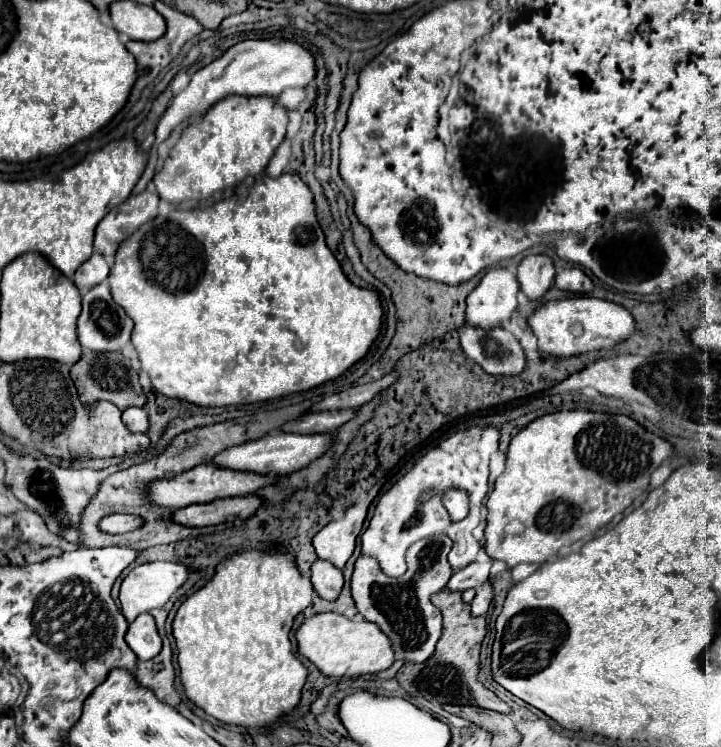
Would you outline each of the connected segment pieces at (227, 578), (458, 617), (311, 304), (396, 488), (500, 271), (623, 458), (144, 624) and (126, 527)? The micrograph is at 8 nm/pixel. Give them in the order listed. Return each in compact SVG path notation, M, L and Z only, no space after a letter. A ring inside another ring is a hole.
M243 552L225 560L201 590L179 606L173 620L181 682L189 700L217 720L243 728L267 728L281 716L293 712L301 702L307 668L291 652L289 632L295 616L311 604L311 596L309 578L297 572L293 558L285 552Z
M441 590L431 596L433 606L437 606L443 614L443 636L437 642L437 648L431 658L427 658L421 664L403 664L397 672L397 682L411 694L421 696L427 702L439 702L439 704L469 704L479 706L487 710L497 710L503 714L509 714L511 708L497 698L491 690L487 690L479 680L479 648L487 634L487 622L485 618L473 618L469 612L469 604L461 602L459 592L447 592Z
M281 174L279 178L261 178L251 188L249 198L243 204L237 204L235 196L229 200L221 200L213 204L211 208L203 210L175 210L169 216L157 216L157 220L151 220L143 224L129 240L123 240L121 248L115 254L115 264L111 268L111 274L107 278L111 286L113 300L127 312L127 316L135 322L131 342L135 350L139 352L143 370L151 376L151 382L157 392L165 396L173 396L179 400L187 400L195 406L241 406L241 404L255 404L265 402L281 396L289 396L295 392L305 392L315 386L321 386L325 382L331 382L345 374L355 362L359 362L373 342L381 334L381 322L383 322L383 306L381 298L375 290L359 288L355 286L337 264L335 256L325 244L325 236L315 220L315 208L311 190L307 184L295 176L295 174Z
M473 426L465 432L457 432L451 438L443 440L439 446L431 448L397 484L393 484L379 500L373 512L373 518L369 522L369 528L361 536L363 554L371 556L379 562L381 572L387 576L401 576L405 574L405 552L411 544L425 536L433 534L447 534L453 540L453 554L449 558L449 564L455 570L459 570L465 564L471 564L477 558L477 552L481 550L479 542L473 538L471 530L479 524L479 510L481 500L487 494L487 476L489 476L489 460L491 454L497 452L499 444L499 428L481 428ZM451 486L465 486L469 492L469 506L471 512L467 518L455 522L451 520L449 512L441 504L441 496ZM425 492L433 492L429 500L421 502L419 498Z
M491 268L479 286L467 296L467 324L475 328L499 328L517 310L519 282L507 268Z
M571 410L571 412L555 412L555 414L547 414L543 418L537 418L535 422L531 422L527 428L523 428L509 444L507 450L507 464L505 464L505 472L503 476L499 476L499 480L495 482L495 490L489 496L487 502L487 526L485 526L485 552L493 558L493 560L501 560L501 562L547 562L551 556L557 554L557 550L561 546L571 546L577 540L583 538L591 538L599 528L603 528L605 524L609 524L613 520L615 514L625 512L625 508L629 508L633 504L633 500L637 496L641 496L647 488L649 488L649 476L651 472L673 452L671 444L665 442L663 438L647 432L643 426L639 426L635 420L627 418L627 416L615 416L615 414L601 414L601 412L583 412L583 410Z
M151 614L137 616L137 620L129 624L125 638L129 648L137 654L139 660L151 660L153 656L157 656L157 652L161 652L163 642L161 642L155 618Z
M113 514L101 520L101 530L109 532L109 534L119 534L119 532L129 532L133 528L141 528L143 520L141 516L133 516L133 514Z

